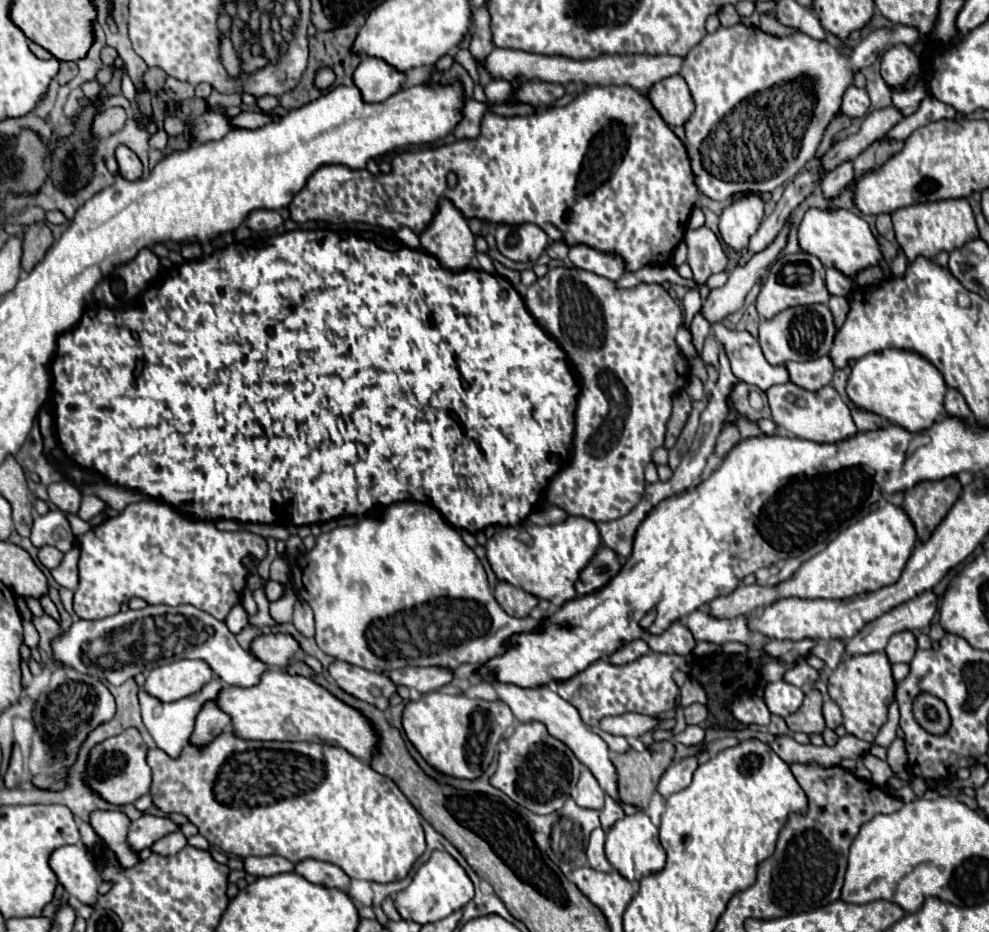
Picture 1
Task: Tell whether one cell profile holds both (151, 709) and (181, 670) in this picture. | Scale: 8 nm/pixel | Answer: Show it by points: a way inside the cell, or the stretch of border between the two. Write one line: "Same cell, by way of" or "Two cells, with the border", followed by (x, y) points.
Two cells, with the border (142, 690), (148, 693), (148, 695), (157, 697), (160, 701), (165, 702), (177, 701), (182, 699), (182, 697), (186, 697)

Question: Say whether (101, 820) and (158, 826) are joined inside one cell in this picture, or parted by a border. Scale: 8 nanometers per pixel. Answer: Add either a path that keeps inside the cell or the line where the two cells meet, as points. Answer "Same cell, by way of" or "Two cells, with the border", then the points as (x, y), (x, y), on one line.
Two cells, with the border (131, 820), (127, 840), (130, 844), (130, 847), (134, 851), (139, 852)

